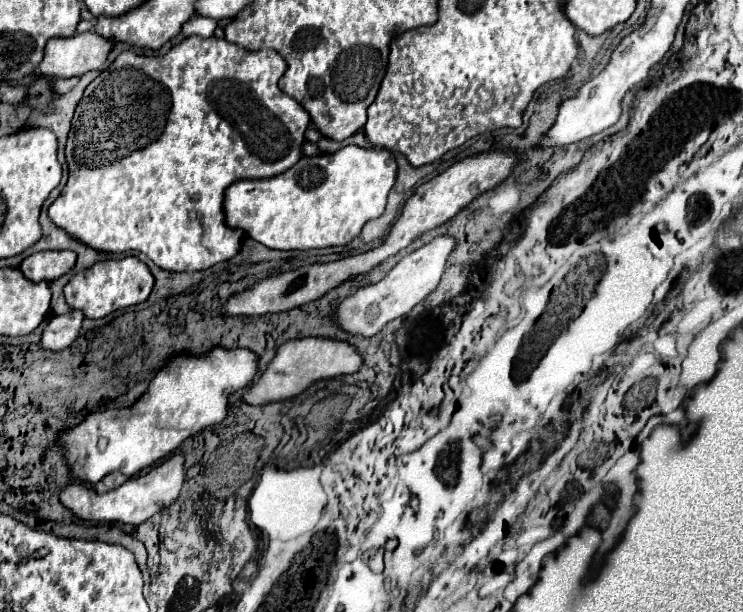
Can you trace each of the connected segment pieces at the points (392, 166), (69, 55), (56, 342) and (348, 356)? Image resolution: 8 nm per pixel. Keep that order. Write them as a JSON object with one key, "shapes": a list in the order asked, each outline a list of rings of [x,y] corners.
{"shapes":[[[[346,146],[334,154],[320,154],[314,158],[304,156],[288,172],[266,180],[234,182],[224,196],[226,224],[244,230],[256,242],[276,250],[310,250],[328,246],[350,244],[366,222],[384,214],[386,196],[396,182],[398,164],[388,150]]],[[[92,30],[72,38],[52,38],[46,44],[46,56],[40,68],[36,68],[36,76],[72,78],[90,70],[102,70],[112,46],[112,38],[104,38]]],[[[70,310],[68,314],[52,316],[42,332],[42,348],[54,352],[68,348],[78,336],[82,328],[82,320],[84,320],[82,310]]],[[[300,338],[300,340],[288,340],[284,346],[278,348],[274,360],[270,362],[268,370],[248,388],[242,396],[242,400],[250,404],[266,404],[266,402],[276,402],[284,400],[296,394],[302,394],[310,384],[342,374],[354,374],[364,366],[362,354],[344,340],[336,338]]]]}

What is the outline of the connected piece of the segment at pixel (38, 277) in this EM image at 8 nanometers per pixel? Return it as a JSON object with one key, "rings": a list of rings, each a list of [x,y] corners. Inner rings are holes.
{"rings":[[[60,250],[60,252],[38,252],[28,256],[22,264],[20,270],[22,274],[32,280],[32,282],[52,282],[60,276],[64,276],[66,272],[70,272],[76,264],[76,254],[68,252],[68,250]]]}

